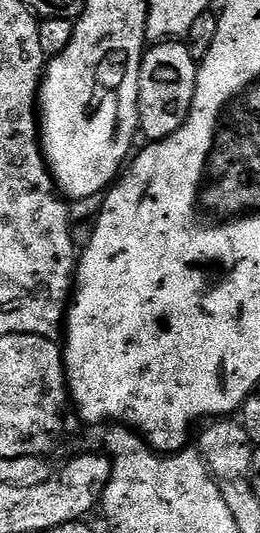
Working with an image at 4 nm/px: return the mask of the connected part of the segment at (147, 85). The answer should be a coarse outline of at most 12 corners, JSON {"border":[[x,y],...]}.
{"border":[[182,41],[144,53],[139,129],[168,138],[193,104],[197,60]]}

